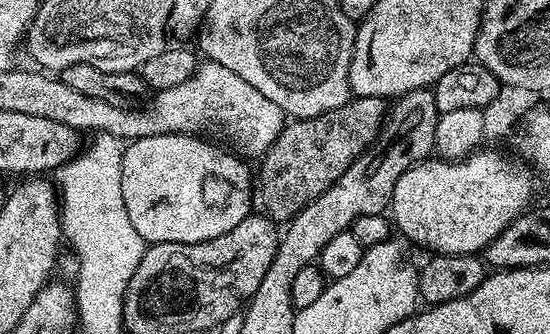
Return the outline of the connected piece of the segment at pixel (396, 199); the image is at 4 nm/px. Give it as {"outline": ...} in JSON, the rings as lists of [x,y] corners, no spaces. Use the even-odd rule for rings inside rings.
{"outline":[[[477,149],[464,159],[453,161],[439,157],[429,157],[422,163],[415,163],[394,185],[390,204],[390,219],[412,243],[425,247],[428,253],[437,255],[474,255],[485,247],[510,225],[519,215],[529,210],[532,199],[532,179],[534,175],[527,166],[519,162],[511,163],[500,151]]]}

